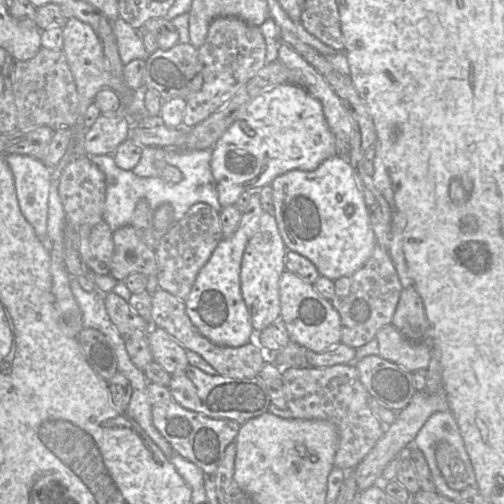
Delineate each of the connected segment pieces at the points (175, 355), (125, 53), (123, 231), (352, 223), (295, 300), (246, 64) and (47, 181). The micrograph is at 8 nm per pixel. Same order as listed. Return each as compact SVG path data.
M155 327L148 335L148 344L153 360L168 373L173 374L176 371L181 371L189 365L187 349L167 331Z
M121 18L111 23L122 64L126 65L134 59L146 61L150 54L145 49L137 31Z
M130 225L113 232L114 253L110 276L123 281L131 273L155 276L159 271L155 251L151 249Z
M334 155L313 171L291 170L271 184L273 215L288 250L309 259L320 275L333 281L353 275L377 245L364 196L348 159Z
M285 270L279 282L280 319L284 322L290 341L313 352L324 352L341 343L342 329L339 312L331 301L322 297L312 284Z
M218 17L218 18L215 18L209 25L206 39L203 45L198 48L198 57L203 67L202 69L203 85L199 91L190 94L185 99L186 106L185 106L185 113L184 113L184 118L183 118L184 127L193 127L199 124L200 122L202 122L203 120L205 120L212 113L217 111L225 102L227 102L230 98L232 98L241 87L243 87L251 78L253 78L262 67L266 65L266 43L258 27L251 25L236 17Z
M8 154L5 160L13 173L21 212L47 249L52 168L29 155Z

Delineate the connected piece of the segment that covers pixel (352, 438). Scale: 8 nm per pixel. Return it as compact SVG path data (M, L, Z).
M337 364L331 367L308 367L304 369L289 368L282 372L283 391L287 409L295 419L328 420L332 422L339 435L334 468L353 470L381 439L386 426L377 418L369 406L367 390L360 381L355 364Z

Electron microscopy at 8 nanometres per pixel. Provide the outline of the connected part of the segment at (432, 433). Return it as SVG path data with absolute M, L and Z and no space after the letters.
M450 411L436 412L431 415L416 435L413 445L424 454L433 477L436 491L458 502L461 491L451 489L447 485L436 463L436 445L441 441L448 442L454 448L457 457L463 462L465 470L468 473L467 480L469 485L471 487L478 487L463 438L457 422Z

